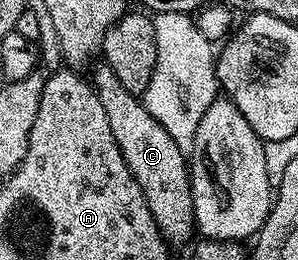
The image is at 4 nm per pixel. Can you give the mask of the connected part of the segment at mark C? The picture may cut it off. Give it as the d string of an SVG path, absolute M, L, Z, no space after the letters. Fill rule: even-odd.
M99 63L99 66L89 73L89 80L95 87L97 99L101 99L101 107L105 107L113 139L117 139L117 147L129 171L137 179L145 195L145 203L149 203L149 211L153 211L157 227L168 242L189 240L196 228L191 174L184 150L179 149L177 143L173 143L169 131L165 131L165 127L161 127L161 123L157 123L157 119L149 115L142 100L136 94L125 91L121 79L113 75L106 63Z

